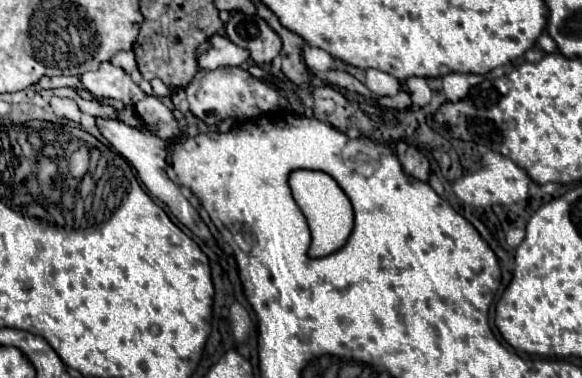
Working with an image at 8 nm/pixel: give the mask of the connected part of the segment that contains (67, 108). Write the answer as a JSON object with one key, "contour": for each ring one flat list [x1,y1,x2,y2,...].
{"contour":[[53,97,51,101,49,101,49,105,51,105,51,109,53,109,53,113,57,115,57,117,63,117,63,119,69,119,69,121,75,121,75,123,79,123,81,121,81,111,79,111,79,107,77,107,77,103,73,101,73,99,59,99,59,97]]}

